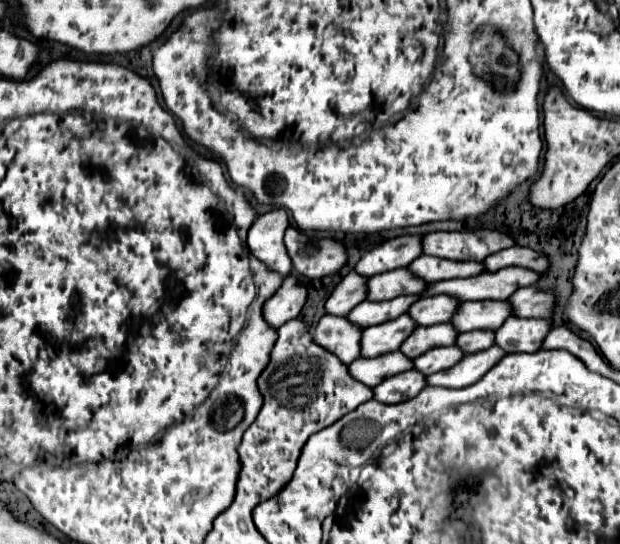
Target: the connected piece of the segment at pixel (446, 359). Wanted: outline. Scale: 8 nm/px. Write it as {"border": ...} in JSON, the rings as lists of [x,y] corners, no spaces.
{"border":[[[445,346],[445,348],[433,348],[429,352],[425,352],[423,356],[413,360],[413,368],[417,372],[421,372],[423,376],[441,372],[451,368],[453,364],[457,364],[463,358],[463,352],[459,352],[459,348],[455,346]]]}

